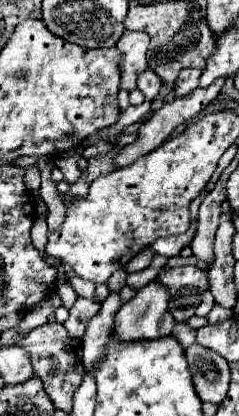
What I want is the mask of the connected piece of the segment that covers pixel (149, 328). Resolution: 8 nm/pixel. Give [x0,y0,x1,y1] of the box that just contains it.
[115,280,175,340]

